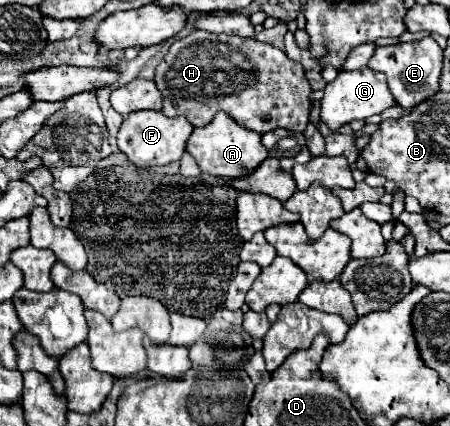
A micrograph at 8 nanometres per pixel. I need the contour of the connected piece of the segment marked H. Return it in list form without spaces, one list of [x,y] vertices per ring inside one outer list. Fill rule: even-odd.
[[[192,31],[188,37],[172,43],[170,51],[156,65],[154,83],[160,89],[164,99],[162,113],[166,117],[184,115],[194,127],[208,125],[218,111],[226,111],[242,127],[254,129],[258,133],[268,133],[276,127],[284,127],[290,131],[304,131],[310,121],[308,95],[312,89],[302,71],[302,65],[288,59],[284,51],[272,45],[260,43],[252,37],[210,35],[208,31]]]

